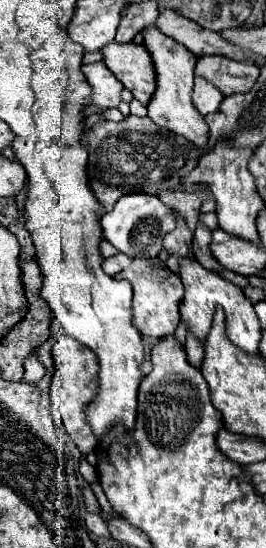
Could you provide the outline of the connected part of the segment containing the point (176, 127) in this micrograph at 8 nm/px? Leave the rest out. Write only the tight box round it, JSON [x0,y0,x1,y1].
[144,25,208,149]

